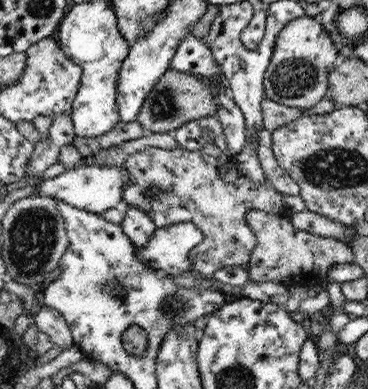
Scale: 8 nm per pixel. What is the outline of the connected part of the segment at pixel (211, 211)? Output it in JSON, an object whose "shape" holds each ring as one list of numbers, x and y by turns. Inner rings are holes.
{"shape":[[213,141,201,150,145,147,131,154,122,169,128,172,122,198,127,205,149,214,156,227,191,221,203,233,203,240,187,256,198,276,211,276,227,266,247,265,258,243,247,222,250,210,270,214,287,212,280,191,269,183,245,176,237,168,235,157,218,149]]}

